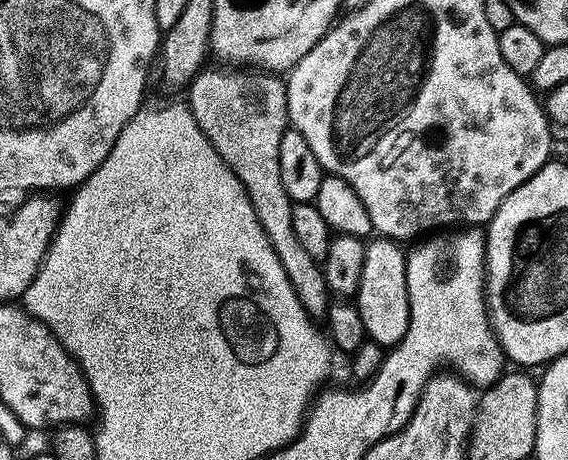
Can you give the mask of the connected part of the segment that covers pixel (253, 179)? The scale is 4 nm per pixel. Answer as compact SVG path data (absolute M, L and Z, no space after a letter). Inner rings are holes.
M262 68L219 69L223 70L200 70L186 87L185 101L190 106L191 114L197 120L201 132L209 140L209 144L213 144L217 156L225 160L233 176L237 176L237 180L243 185L277 260L281 260L281 268L285 268L285 276L289 276L289 284L293 284L293 292L297 292L297 300L301 300L305 312L312 320L322 319L333 301L333 295L327 289L322 265L316 258L309 256L305 248L301 248L297 235L293 233L293 203L289 192L285 192L285 183L281 180L281 136L289 129L287 83L278 73Z

